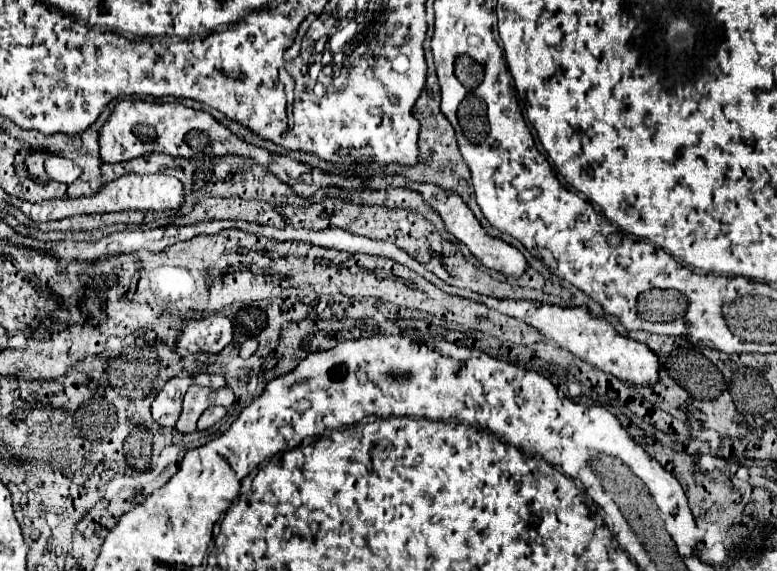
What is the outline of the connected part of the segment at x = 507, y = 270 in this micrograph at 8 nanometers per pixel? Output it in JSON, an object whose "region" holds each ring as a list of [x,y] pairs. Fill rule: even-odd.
{"region":[[[380,175],[380,177],[368,177],[366,181],[368,181],[368,187],[370,189],[380,189],[380,187],[384,187],[384,183],[388,185],[392,179],[396,179],[396,185],[410,185],[410,187],[414,187],[414,189],[418,189],[420,193],[422,193],[422,197],[426,197],[426,203],[428,205],[434,205],[434,209],[438,209],[438,213],[442,215],[442,219],[444,219],[444,225],[446,225],[446,229],[460,241],[460,243],[464,243],[468,249],[470,249],[470,253],[474,255],[474,257],[478,257],[480,259],[480,263],[484,265],[484,267],[488,267],[488,269],[494,269],[494,271],[500,271],[500,273],[504,273],[504,275],[524,275],[524,271],[526,271],[526,259],[524,259],[524,255],[516,249],[516,247],[512,247],[512,245],[508,245],[506,241],[502,241],[502,239],[496,239],[496,237],[490,237],[484,229],[482,229],[482,225],[478,223],[478,219],[474,217],[474,213],[470,211],[470,207],[462,201],[462,197],[456,193],[456,191],[452,191],[452,189],[442,189],[442,187],[438,187],[438,185],[434,185],[434,183],[412,183],[410,179],[406,179],[406,177],[402,177],[402,175]]]}

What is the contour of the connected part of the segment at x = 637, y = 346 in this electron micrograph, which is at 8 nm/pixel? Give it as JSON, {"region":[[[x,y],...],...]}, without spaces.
{"region":[[[368,241],[368,243],[370,243],[370,247],[372,245],[378,247],[376,255],[392,257],[400,265],[414,269],[416,273],[420,273],[422,277],[426,277],[430,283],[438,285],[446,293],[480,301],[480,303],[488,305],[490,309],[496,309],[504,315],[510,315],[514,319],[520,319],[520,321],[536,327],[546,339],[554,341],[558,347],[570,351],[572,355],[576,355],[584,361],[588,361],[590,365],[594,365],[596,369],[600,369],[604,373],[610,373],[610,375],[614,375],[626,383],[636,383],[636,385],[652,385],[652,381],[658,379],[658,369],[660,369],[658,357],[654,357],[654,353],[650,353],[650,349],[646,349],[644,343],[620,335],[608,321],[588,315],[588,307],[560,307],[560,305],[550,305],[550,303],[528,301],[528,299],[496,299],[496,297],[486,297],[486,295],[480,295],[480,293],[474,293],[468,289],[458,289],[458,287],[452,287],[452,285],[440,281],[434,273],[430,273],[426,267],[422,267],[416,259],[412,259],[404,249],[396,247],[394,243],[374,243],[374,241]]]}

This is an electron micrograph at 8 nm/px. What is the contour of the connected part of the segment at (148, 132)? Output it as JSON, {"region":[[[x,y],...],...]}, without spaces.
{"region":[[[120,101],[108,121],[102,125],[98,133],[100,143],[100,159],[104,163],[120,163],[134,159],[142,153],[168,153],[172,157],[190,157],[202,159],[208,155],[226,155],[238,153],[242,157],[250,157],[254,153],[254,145],[236,137],[230,129],[218,123],[210,113],[190,109],[182,103],[148,103],[148,101]]]}

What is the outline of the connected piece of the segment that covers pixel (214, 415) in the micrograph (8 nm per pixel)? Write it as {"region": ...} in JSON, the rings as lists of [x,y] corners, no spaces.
{"region":[[[210,407],[202,413],[202,417],[198,419],[198,429],[204,431],[204,429],[210,429],[212,425],[216,425],[222,417],[226,415],[226,407]]]}

